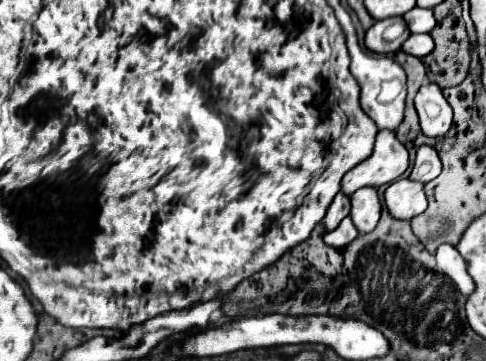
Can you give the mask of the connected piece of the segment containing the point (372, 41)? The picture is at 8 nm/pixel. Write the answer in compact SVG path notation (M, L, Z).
M391 17L391 19L383 19L383 21L375 21L375 25L371 29L367 29L365 33L365 47L369 51L375 51L375 53L393 53L393 51L399 51L403 41L409 37L409 29L405 27L403 35L397 37L395 41L385 41L383 39L383 31L393 25L393 23L403 23L403 17Z

